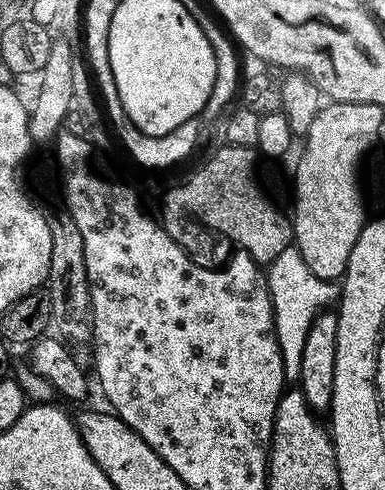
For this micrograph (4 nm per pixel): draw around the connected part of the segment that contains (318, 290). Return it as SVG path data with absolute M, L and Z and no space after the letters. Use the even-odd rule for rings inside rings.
M294 244L287 246L285 252L281 252L281 256L277 256L269 263L265 270L265 281L267 291L271 294L271 307L275 313L275 335L281 348L283 376L288 383L295 384L301 376L301 352L305 349L305 336L309 336L309 328L313 328L313 320L317 320L317 316L330 307L327 305L331 301L334 303L340 297L341 290L335 282L327 282L321 276L313 276L309 264L301 260L301 252Z

